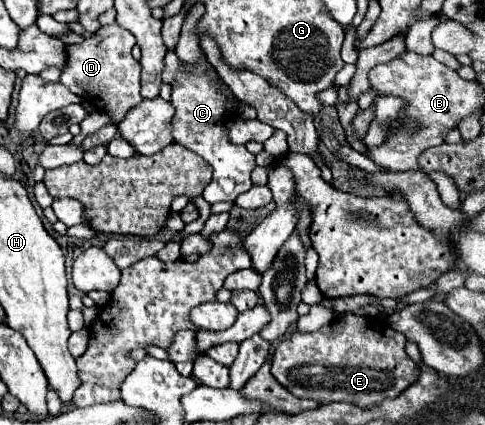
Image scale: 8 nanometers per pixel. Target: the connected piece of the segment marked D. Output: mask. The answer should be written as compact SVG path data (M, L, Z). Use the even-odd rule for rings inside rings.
M118 23L98 29L94 37L88 37L78 45L68 45L68 67L62 71L60 83L78 97L90 99L96 109L112 115L116 123L120 123L124 115L142 101L140 63L132 57L134 45L134 35L122 29Z

